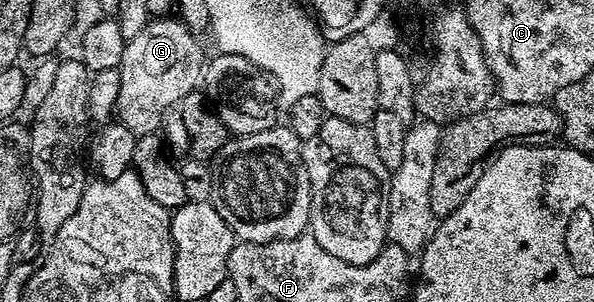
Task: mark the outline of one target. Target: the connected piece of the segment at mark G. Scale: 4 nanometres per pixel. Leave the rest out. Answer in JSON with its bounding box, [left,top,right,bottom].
[115,18,206,137]

